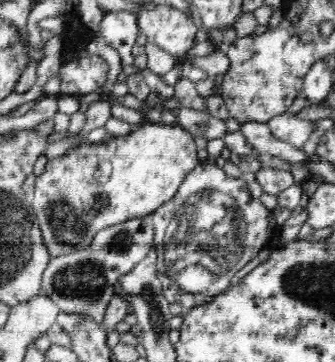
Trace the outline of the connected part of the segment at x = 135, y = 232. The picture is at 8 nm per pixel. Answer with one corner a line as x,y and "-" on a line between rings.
153,217
130,218
126,222
102,228
84,250
50,258
42,274
41,292
48,295
66,314
81,314
102,324
106,308
118,292
118,280
148,256
153,246

